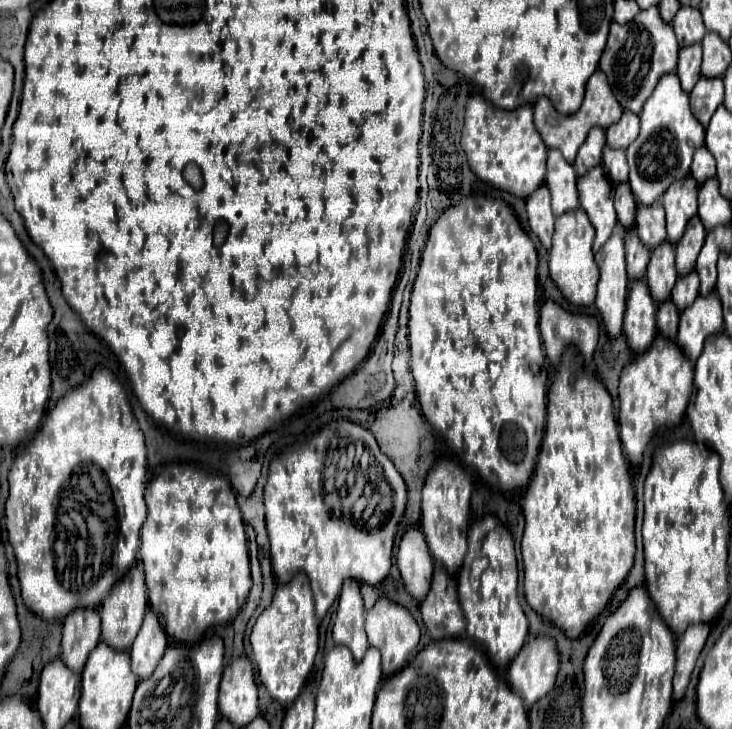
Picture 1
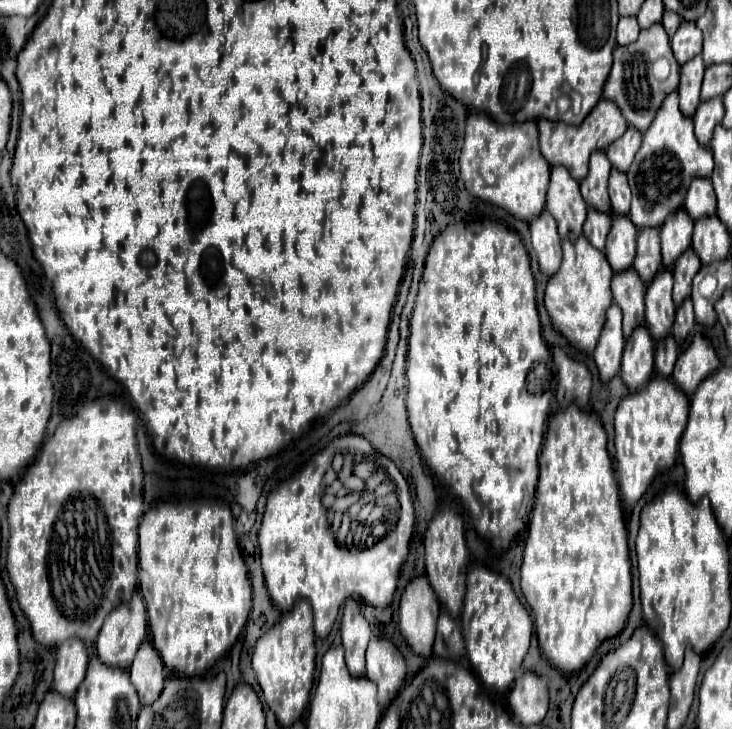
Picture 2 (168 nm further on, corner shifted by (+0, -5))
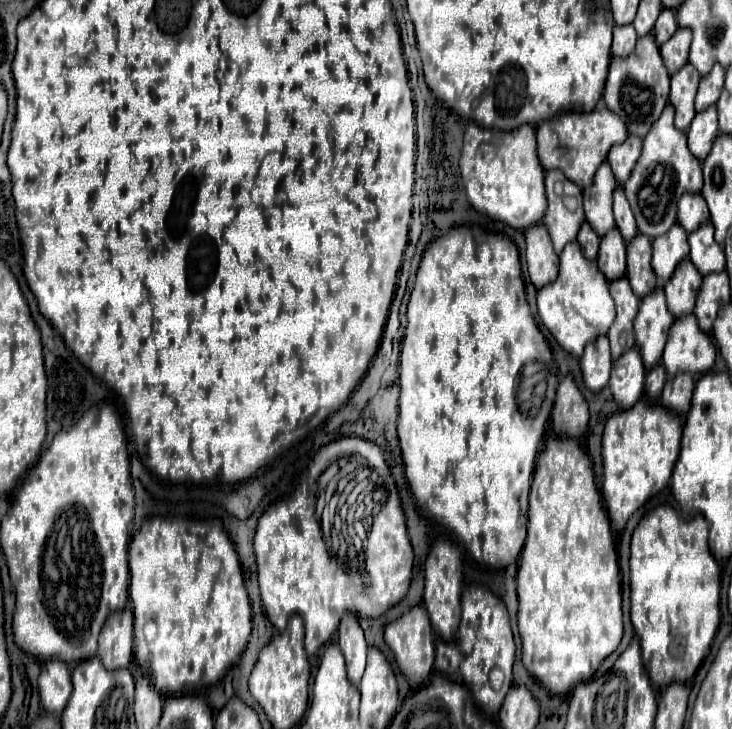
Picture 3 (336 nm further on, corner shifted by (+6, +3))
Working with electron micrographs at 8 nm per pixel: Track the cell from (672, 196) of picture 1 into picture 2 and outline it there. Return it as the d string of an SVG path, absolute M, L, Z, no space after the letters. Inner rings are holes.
M684 208L676 210L664 222L664 226L660 230L660 236L662 236L662 266L664 268L672 270L674 260L678 260L678 256L688 250L688 246L692 242L692 228L694 228L694 222L686 214Z

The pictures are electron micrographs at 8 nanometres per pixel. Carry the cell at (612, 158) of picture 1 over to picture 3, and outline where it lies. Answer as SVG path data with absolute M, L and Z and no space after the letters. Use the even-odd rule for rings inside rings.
M616 184L616 190L614 190L614 218L616 218L616 228L620 228L626 242L632 240L632 236L636 236L638 228L636 228L630 204L624 196L624 188L620 184Z

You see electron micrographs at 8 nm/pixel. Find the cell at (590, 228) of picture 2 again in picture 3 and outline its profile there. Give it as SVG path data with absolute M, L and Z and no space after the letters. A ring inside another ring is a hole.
M582 222L576 240L578 240L578 244L584 248L584 254L586 254L588 258L596 258L598 244L600 244L600 236L592 230L592 226L590 226L588 222Z

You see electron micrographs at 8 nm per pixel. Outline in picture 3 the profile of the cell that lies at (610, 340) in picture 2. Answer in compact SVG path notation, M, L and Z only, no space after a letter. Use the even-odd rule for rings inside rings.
M598 336L588 348L584 350L582 356L582 374L584 382L592 392L600 392L610 378L610 368L612 368L612 356L610 356L610 344L608 336Z

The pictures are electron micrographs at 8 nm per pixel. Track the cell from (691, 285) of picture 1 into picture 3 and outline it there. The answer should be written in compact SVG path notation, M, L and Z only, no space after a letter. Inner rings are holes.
M684 314L680 316L668 334L668 342L664 348L664 366L668 368L668 376L674 376L676 372L706 372L714 366L714 358L716 358L716 348L710 340L710 336L706 332L700 330L698 320L694 314Z

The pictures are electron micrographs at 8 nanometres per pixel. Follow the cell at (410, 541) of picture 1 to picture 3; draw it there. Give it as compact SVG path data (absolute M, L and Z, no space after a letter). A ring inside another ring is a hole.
M422 604L410 606L398 620L390 622L384 630L384 640L396 656L400 670L410 678L410 682L424 682L434 664L434 632L430 624L430 616Z

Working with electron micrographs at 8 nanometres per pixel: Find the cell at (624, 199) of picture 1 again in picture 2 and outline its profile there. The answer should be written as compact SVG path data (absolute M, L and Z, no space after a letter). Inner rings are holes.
M616 214L606 242L606 258L616 274L632 266L636 254L636 238L638 238L638 230L634 228L632 220L628 216Z

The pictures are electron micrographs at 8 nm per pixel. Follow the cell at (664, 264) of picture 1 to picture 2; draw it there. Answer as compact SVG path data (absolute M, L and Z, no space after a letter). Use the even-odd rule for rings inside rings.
M662 268L652 284L646 288L646 328L658 342L658 336L666 336L674 324L674 302L672 302L672 272Z

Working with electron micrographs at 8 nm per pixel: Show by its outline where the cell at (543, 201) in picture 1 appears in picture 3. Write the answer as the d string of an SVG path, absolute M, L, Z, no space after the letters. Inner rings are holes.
M534 224L526 230L526 260L528 276L536 288L556 280L558 256L552 248L552 238L544 224Z

